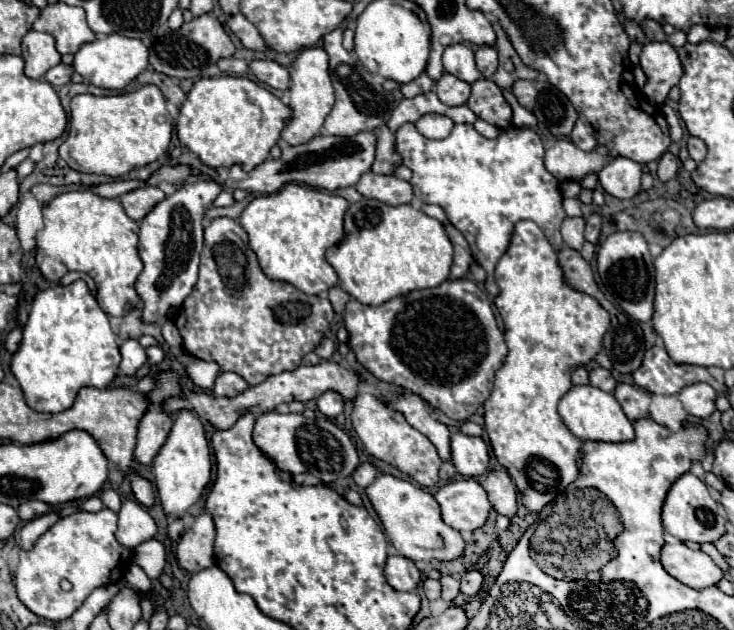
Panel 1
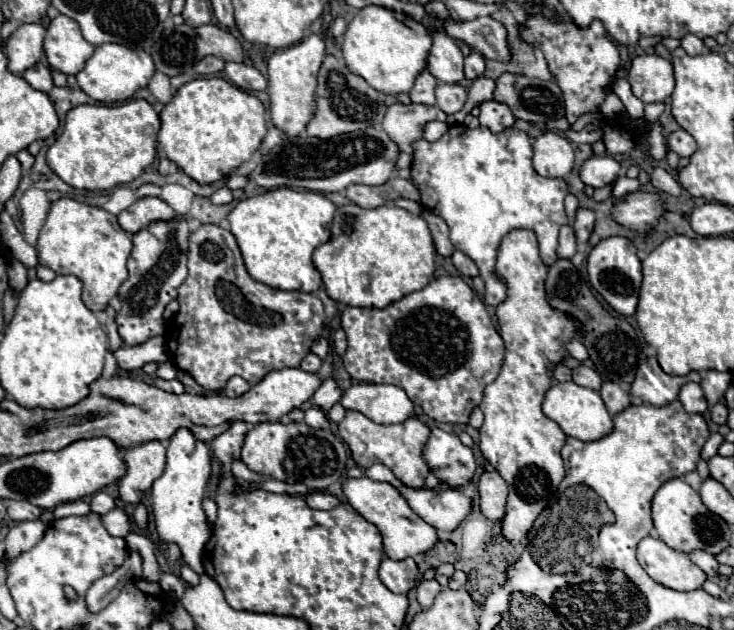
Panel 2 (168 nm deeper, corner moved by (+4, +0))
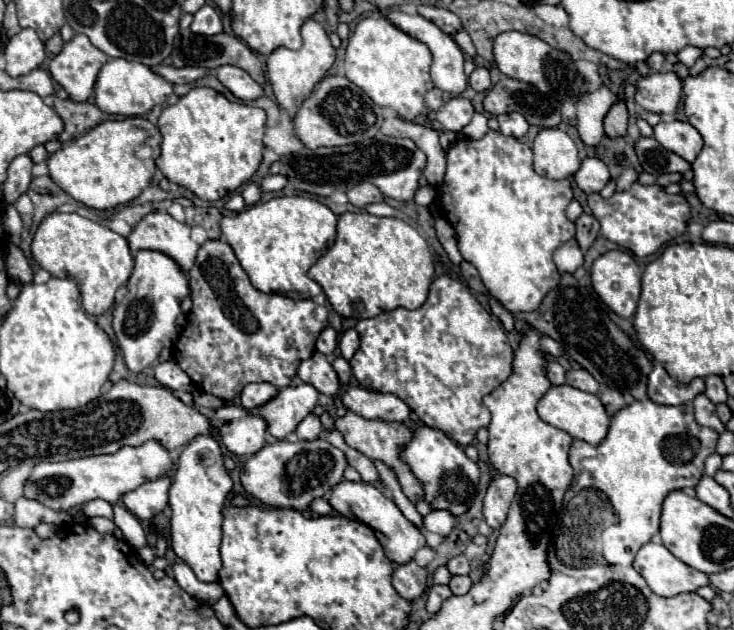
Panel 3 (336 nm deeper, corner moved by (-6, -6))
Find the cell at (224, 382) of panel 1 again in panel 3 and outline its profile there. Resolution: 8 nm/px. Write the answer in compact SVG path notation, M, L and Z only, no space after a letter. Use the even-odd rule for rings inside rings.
M247 384L241 392L241 404L247 410L257 410L277 396L277 388L271 384Z

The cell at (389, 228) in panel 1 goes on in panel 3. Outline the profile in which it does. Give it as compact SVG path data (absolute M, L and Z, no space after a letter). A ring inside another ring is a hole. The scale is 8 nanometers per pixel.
M345 212L337 222L335 244L309 268L307 276L315 280L327 294L331 306L345 318L375 318L381 312L395 310L399 306L415 310L427 300L427 292L433 280L435 268L425 238L407 222L399 218L377 218L367 212Z

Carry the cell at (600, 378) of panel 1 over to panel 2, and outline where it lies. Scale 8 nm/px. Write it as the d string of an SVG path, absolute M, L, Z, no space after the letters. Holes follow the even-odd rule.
M583 364L573 370L573 382L591 390L601 390L601 384L603 384L597 370L591 366L583 366Z

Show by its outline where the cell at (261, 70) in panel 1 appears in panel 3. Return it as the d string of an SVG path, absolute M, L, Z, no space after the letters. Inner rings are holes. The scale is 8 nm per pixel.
M219 66L215 72L217 80L239 100L249 102L263 96L263 88L237 66Z

